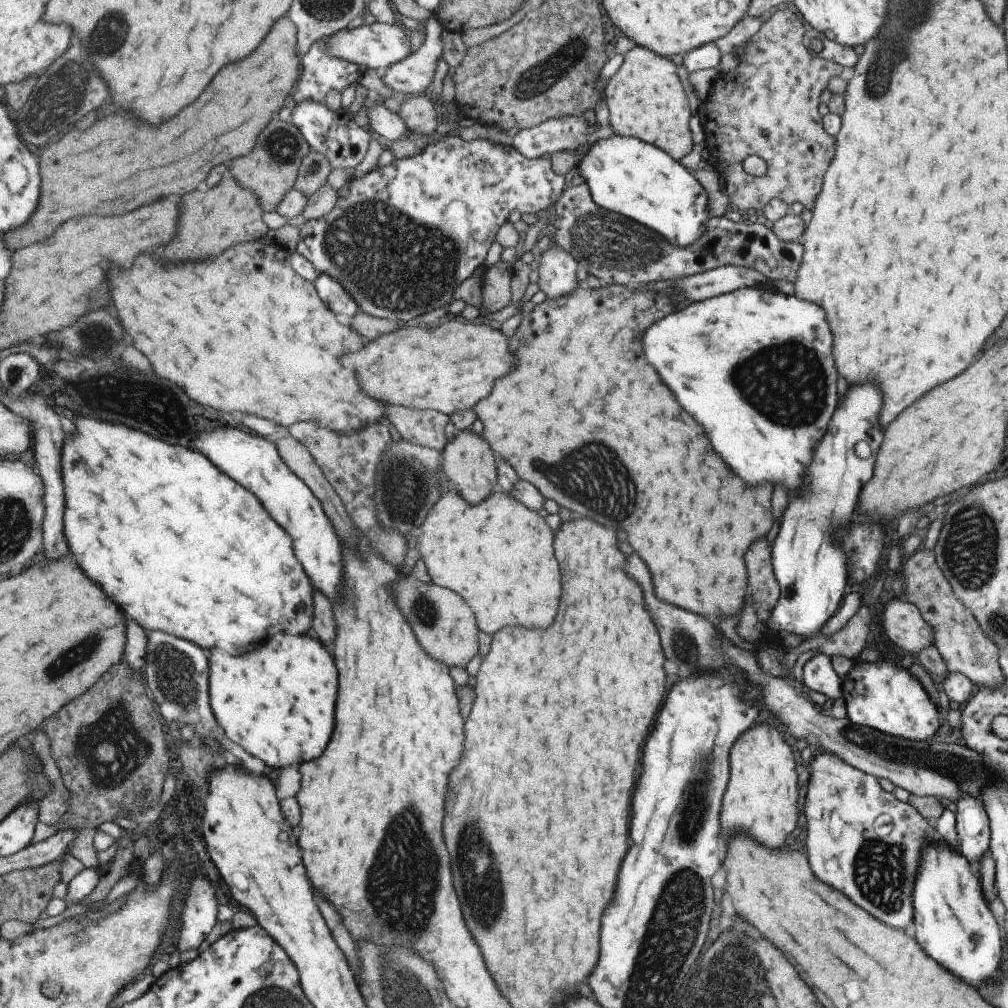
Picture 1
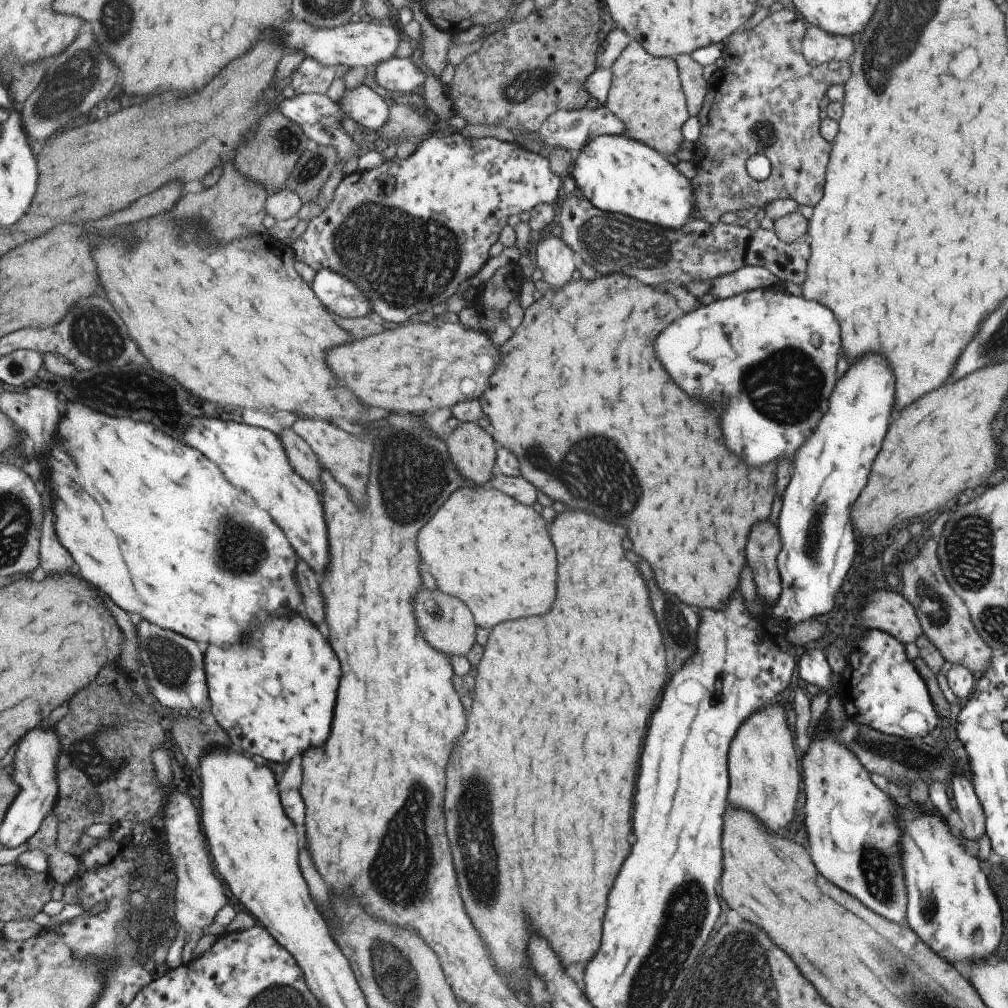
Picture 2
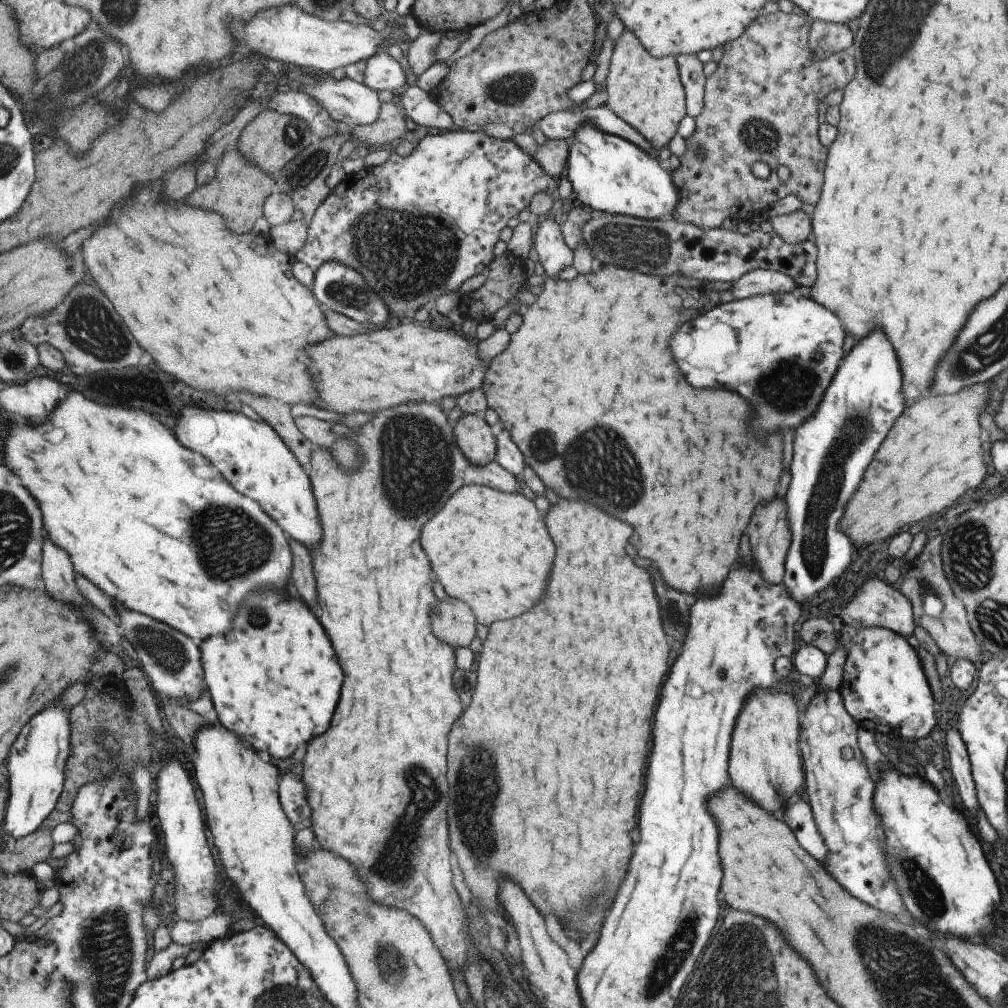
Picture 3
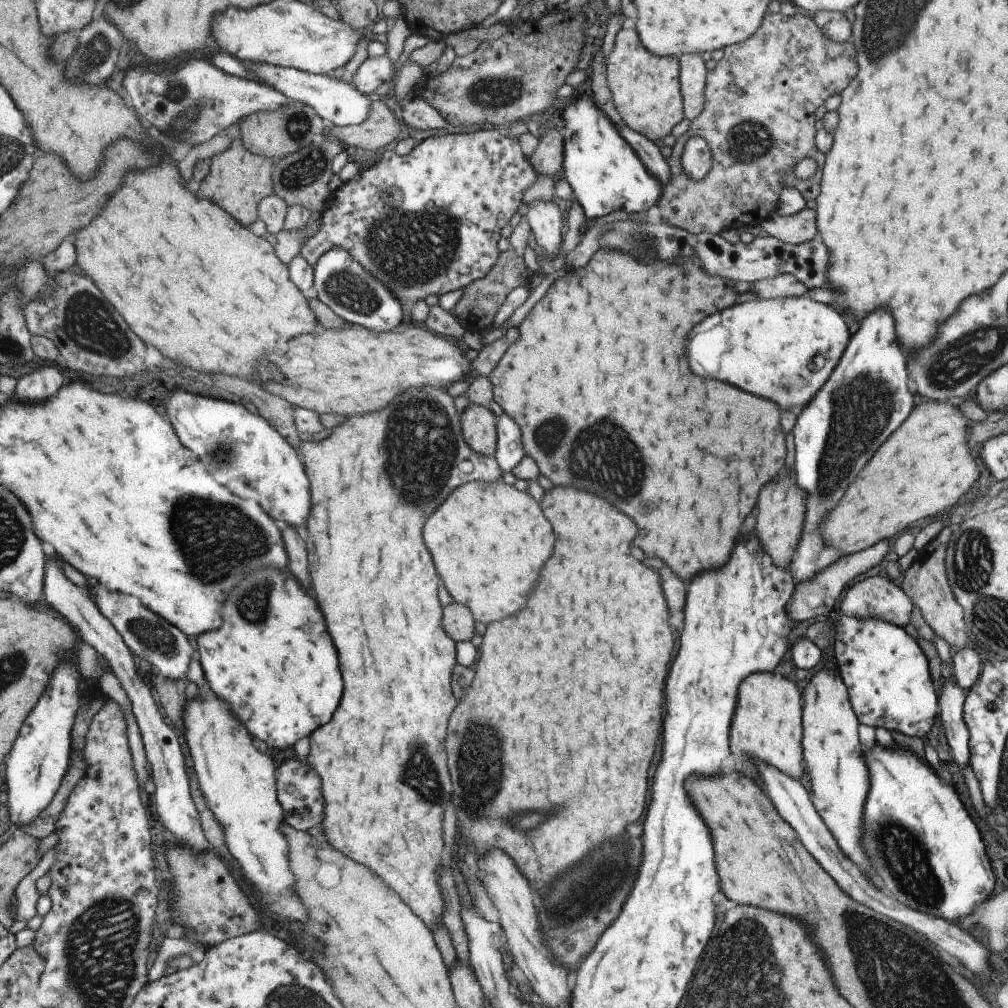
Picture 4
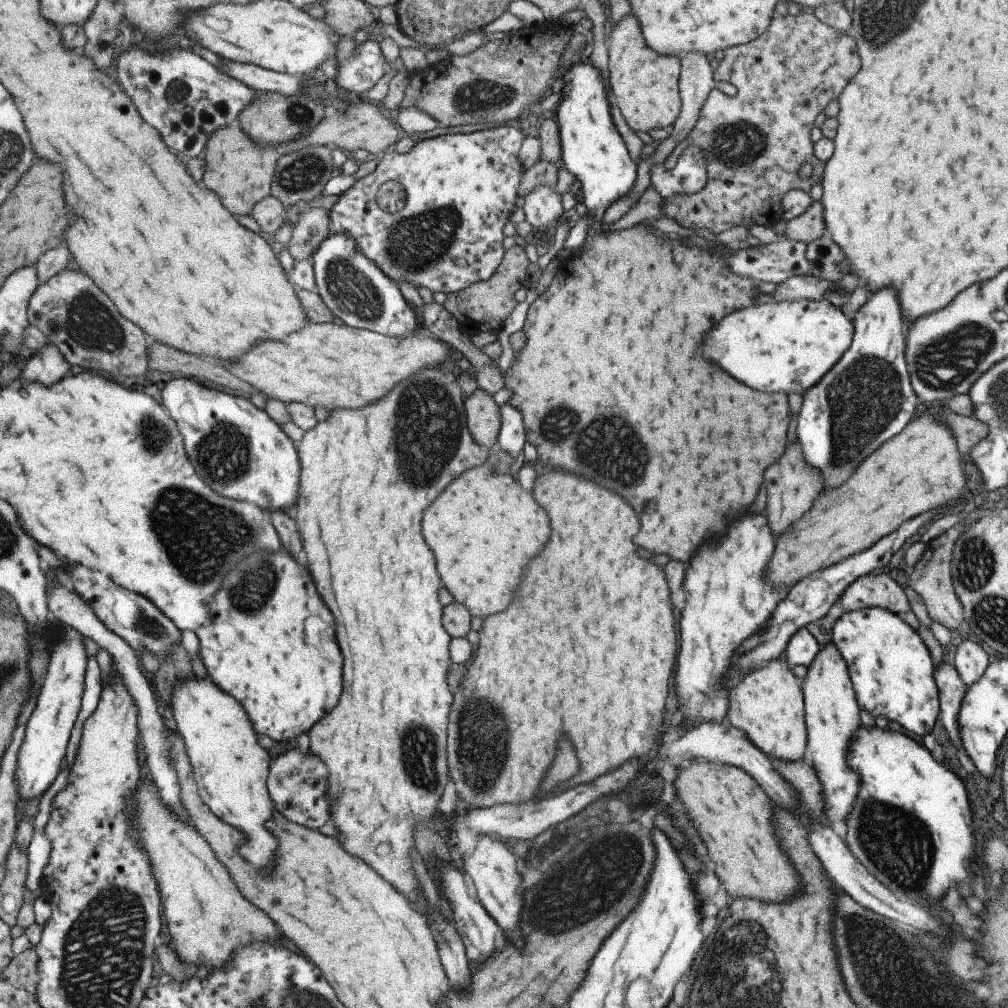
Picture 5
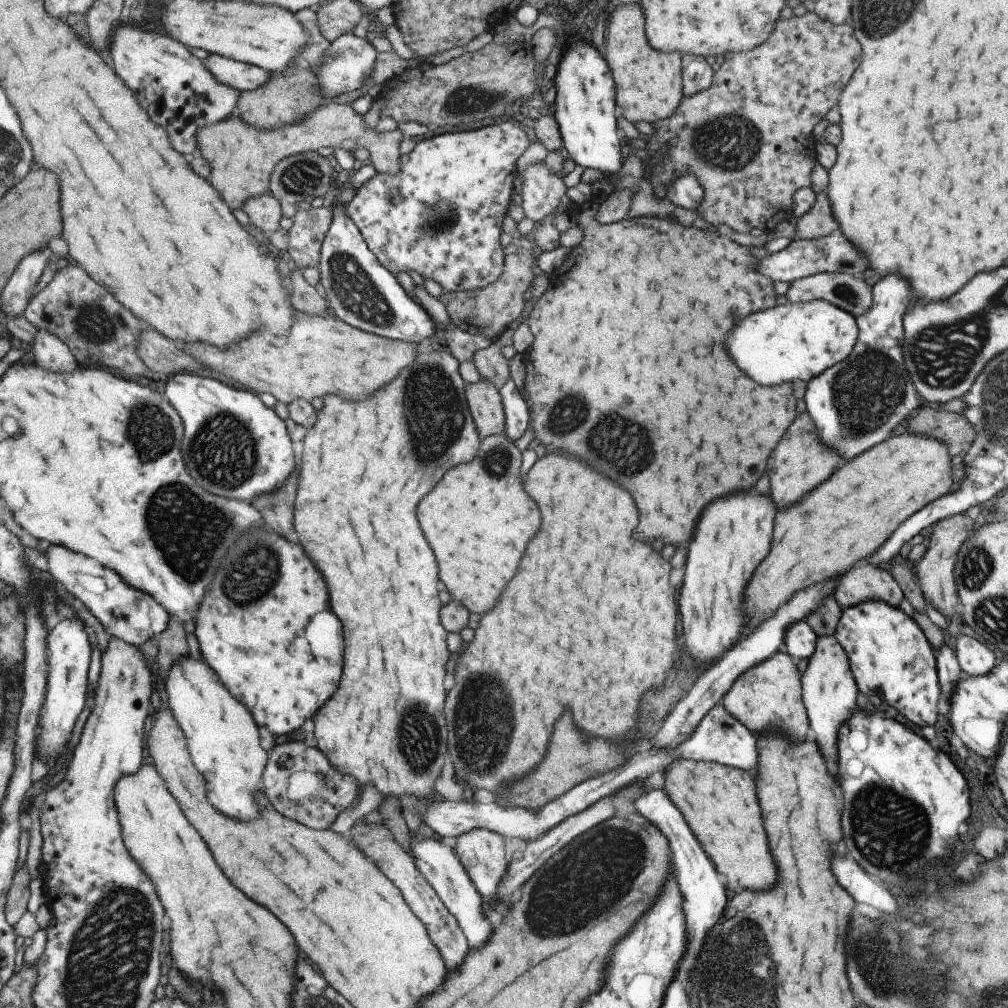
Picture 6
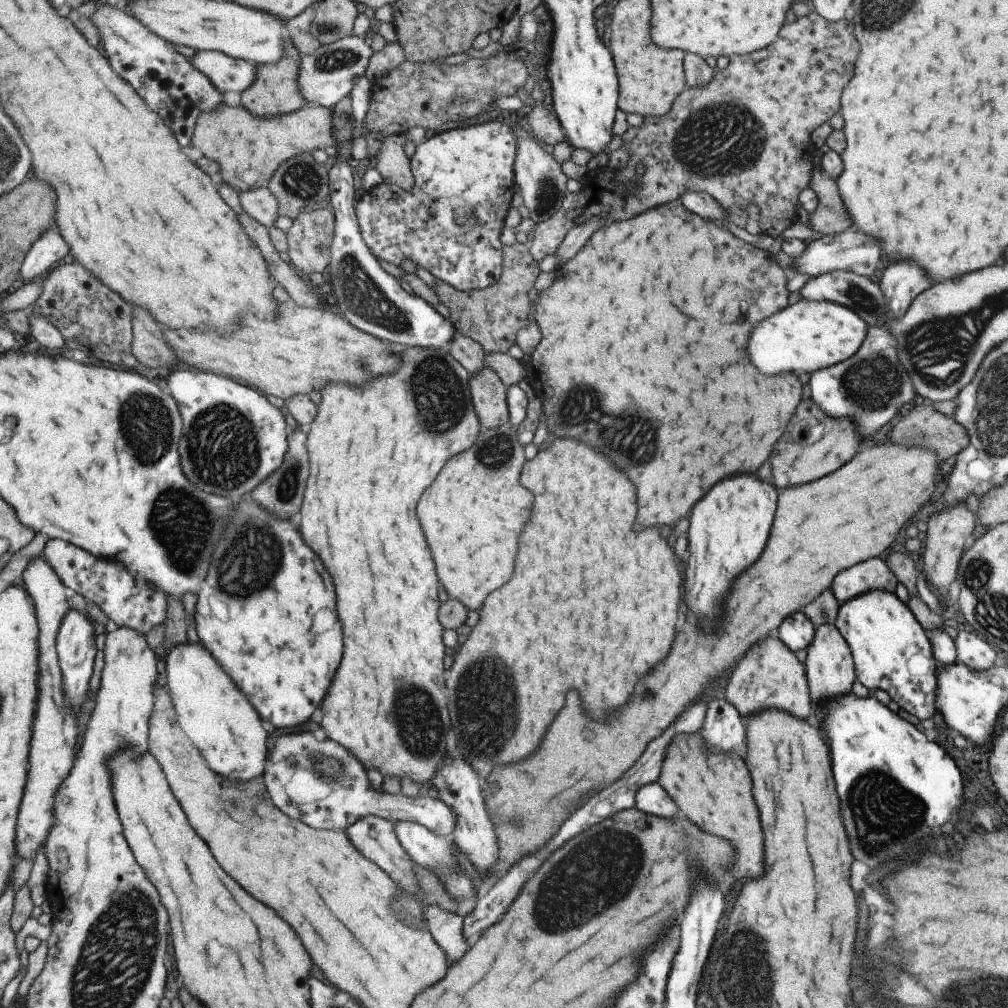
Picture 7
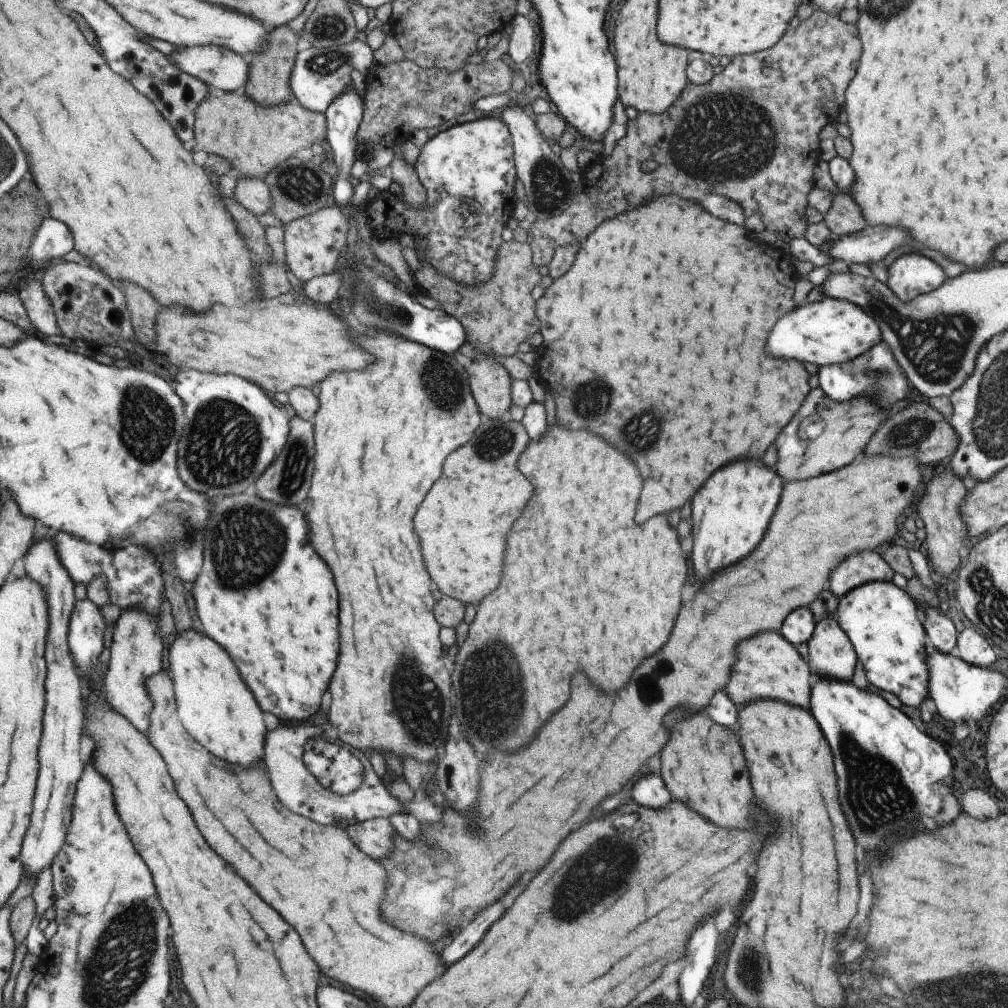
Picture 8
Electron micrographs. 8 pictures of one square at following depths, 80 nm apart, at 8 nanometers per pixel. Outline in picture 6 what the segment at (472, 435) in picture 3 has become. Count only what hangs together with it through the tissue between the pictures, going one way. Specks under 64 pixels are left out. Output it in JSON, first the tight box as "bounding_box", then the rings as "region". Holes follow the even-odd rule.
{"bounding_box":[465,377,504,438],"region":[[[480,377],[474,383],[467,383],[465,396],[479,438],[499,434],[504,430],[504,410],[498,388]]]}

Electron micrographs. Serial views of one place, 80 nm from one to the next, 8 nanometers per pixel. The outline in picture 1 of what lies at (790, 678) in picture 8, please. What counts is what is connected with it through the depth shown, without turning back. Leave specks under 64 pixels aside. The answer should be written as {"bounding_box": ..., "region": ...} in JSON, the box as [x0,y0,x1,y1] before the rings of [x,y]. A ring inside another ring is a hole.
{"bounding_box":[721,722,797,848],"region":[[[767,722],[753,723],[729,752],[729,782],[721,804],[721,834],[747,832],[767,848],[779,848],[797,824],[797,774],[783,735]]]}

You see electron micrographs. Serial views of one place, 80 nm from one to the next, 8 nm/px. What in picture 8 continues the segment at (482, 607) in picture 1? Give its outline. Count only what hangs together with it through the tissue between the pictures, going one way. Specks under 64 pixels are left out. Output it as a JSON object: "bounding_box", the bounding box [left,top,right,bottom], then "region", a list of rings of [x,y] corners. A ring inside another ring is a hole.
{"bounding_box":[413,412,531,605],"region":[[[508,412],[496,419],[481,415],[479,426],[462,447],[451,452],[451,456],[447,456],[447,460],[443,462],[441,476],[429,488],[423,502],[419,504],[413,516],[413,530],[419,536],[423,566],[427,574],[431,574],[433,584],[439,588],[443,596],[453,596],[464,605],[475,604],[487,592],[491,592],[491,588],[495,588],[501,572],[505,534],[531,496],[531,484],[515,468],[517,457],[527,443],[523,424],[511,419]]]}

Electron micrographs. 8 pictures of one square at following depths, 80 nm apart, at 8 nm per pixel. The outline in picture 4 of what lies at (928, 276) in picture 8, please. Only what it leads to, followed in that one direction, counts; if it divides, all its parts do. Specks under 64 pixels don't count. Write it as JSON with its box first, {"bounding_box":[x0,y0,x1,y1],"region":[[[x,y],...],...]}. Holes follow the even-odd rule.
{"bounding_box":[789,306,913,584],"region":[[[885,306],[875,308],[867,316],[859,320],[857,331],[850,336],[840,359],[833,367],[833,372],[821,385],[821,388],[796,412],[796,420],[792,428],[794,442],[793,478],[795,482],[807,492],[807,516],[803,522],[801,540],[795,548],[795,558],[791,560],[789,572],[795,576],[795,584],[805,582],[809,576],[825,568],[827,564],[835,562],[839,554],[831,548],[825,548],[819,536],[819,524],[821,516],[829,512],[835,502],[845,492],[847,484],[857,476],[857,472],[865,466],[865,462],[871,458],[871,454],[885,442],[885,438],[901,426],[901,422],[909,416],[913,406],[913,390],[906,371],[906,352],[899,346],[895,338],[893,318],[887,312]]]}

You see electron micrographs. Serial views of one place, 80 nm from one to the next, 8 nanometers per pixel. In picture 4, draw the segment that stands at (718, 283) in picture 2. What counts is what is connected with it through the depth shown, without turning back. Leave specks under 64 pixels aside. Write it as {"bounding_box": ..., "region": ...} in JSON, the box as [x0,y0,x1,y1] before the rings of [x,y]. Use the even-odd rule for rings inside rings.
{"bounding_box":[747,274,809,299],"region":[[[784,274],[770,279],[754,281],[754,286],[747,291],[754,293],[759,299],[774,299],[783,297],[800,297],[809,289],[794,276]]]}

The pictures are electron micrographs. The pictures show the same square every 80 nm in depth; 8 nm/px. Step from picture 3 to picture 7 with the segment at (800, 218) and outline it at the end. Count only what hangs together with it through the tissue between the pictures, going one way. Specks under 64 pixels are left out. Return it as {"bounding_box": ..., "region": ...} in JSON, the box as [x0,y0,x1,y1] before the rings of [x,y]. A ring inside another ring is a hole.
{"bounding_box":[807,166,852,235],"region":[[[813,166],[808,187],[818,196],[818,205],[810,214],[811,224],[807,226],[819,235],[839,234],[852,228],[852,220],[836,190],[835,180],[825,175],[820,166]]]}

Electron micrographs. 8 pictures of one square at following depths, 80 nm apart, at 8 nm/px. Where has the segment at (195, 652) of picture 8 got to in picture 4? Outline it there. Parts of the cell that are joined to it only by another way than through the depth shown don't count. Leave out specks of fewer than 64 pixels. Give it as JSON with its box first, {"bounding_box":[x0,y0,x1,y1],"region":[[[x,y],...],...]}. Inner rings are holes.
{"bounding_box":[183,690,305,922],"region":[[[213,690],[201,696],[197,693],[194,699],[185,705],[183,716],[185,722],[185,734],[189,742],[189,752],[195,764],[195,770],[199,772],[199,784],[207,798],[209,808],[219,816],[219,822],[227,828],[227,846],[231,848],[231,854],[239,860],[239,868],[243,868],[243,876],[255,884],[255,894],[265,904],[267,912],[279,914],[281,920],[299,920],[303,922],[305,910],[301,902],[293,896],[293,876],[287,870],[287,844],[285,838],[279,834],[279,822],[281,822],[281,808],[275,800],[275,786],[273,786],[274,770],[271,760],[259,752],[253,746],[251,736],[247,734],[245,726],[239,722],[239,718],[233,714],[227,700],[219,698]]]}

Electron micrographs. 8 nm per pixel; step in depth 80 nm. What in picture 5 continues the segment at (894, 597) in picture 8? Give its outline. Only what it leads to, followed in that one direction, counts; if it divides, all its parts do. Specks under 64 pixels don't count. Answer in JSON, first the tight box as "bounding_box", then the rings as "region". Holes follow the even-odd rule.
{"bounding_box":[831,607,939,736],"region":[[[879,607],[845,611],[835,621],[831,638],[846,664],[859,708],[869,710],[873,716],[883,714],[888,721],[897,722],[917,736],[932,729],[939,712],[938,690],[933,677],[935,665],[917,631],[909,627],[901,616]]]}

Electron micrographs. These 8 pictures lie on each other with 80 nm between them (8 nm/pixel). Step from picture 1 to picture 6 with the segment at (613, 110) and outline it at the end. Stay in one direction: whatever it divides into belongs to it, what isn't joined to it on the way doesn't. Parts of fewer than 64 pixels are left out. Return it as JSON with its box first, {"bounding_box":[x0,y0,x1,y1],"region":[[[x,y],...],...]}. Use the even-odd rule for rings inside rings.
{"bounding_box":[605,3,682,123],"region":[[[639,3],[618,4],[607,26],[605,60],[615,87],[617,114],[633,123],[635,120],[654,123],[668,117],[682,99],[681,56],[654,49],[645,38],[643,11]]]}

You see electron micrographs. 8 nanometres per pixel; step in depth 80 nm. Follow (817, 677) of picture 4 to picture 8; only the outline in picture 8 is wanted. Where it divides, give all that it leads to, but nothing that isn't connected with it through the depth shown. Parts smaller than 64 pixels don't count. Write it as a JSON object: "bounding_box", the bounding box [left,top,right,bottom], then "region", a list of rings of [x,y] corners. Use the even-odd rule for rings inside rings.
{"bounding_box":[806,617,857,680],"region":[[[821,617],[806,642],[810,672],[817,677],[849,680],[857,657],[847,635],[831,617]]]}

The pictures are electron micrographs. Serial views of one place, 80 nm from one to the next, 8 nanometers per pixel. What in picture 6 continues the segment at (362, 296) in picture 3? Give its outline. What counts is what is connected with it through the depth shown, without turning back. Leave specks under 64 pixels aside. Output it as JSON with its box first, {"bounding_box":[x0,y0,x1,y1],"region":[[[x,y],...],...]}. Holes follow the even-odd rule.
{"bounding_box":[317,201,434,347],"region":[[[337,201],[331,212],[332,221],[322,242],[317,266],[321,294],[327,300],[329,313],[349,326],[378,337],[415,343],[419,347],[433,346],[434,320],[403,291],[394,274],[371,254],[356,224],[346,213],[345,205]]]}

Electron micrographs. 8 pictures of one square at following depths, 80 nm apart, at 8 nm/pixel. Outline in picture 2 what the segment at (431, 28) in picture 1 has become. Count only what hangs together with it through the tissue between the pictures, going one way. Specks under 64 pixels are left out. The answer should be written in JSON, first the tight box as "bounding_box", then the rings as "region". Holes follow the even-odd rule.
{"bounding_box":[373,57,425,95],"region":[[[391,57],[374,64],[373,78],[381,88],[407,95],[422,90],[425,75],[406,58]]]}

